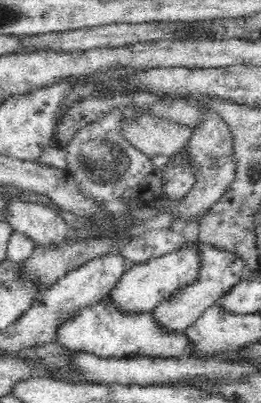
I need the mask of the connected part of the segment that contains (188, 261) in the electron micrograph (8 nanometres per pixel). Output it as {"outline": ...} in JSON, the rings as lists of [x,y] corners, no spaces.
{"outline":[[[187,242],[173,252],[158,255],[144,263],[137,263],[121,276],[120,282],[109,292],[122,312],[153,312],[166,298],[170,298],[179,288],[190,286],[198,280],[201,267],[202,242]]]}

